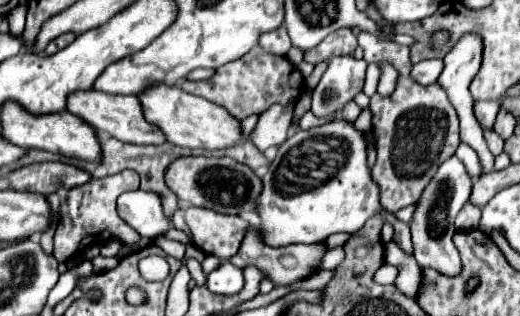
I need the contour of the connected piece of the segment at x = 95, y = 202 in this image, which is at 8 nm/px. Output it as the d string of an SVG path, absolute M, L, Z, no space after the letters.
M124 170L120 174L102 178L102 180L90 180L82 186L76 186L68 192L66 200L60 206L62 224L56 228L54 234L54 258L58 262L68 262L72 256L82 252L82 248L88 248L92 244L102 244L106 240L120 240L126 248L136 250L140 236L130 228L116 212L116 198L126 190L136 190L140 184L140 176L134 170Z

